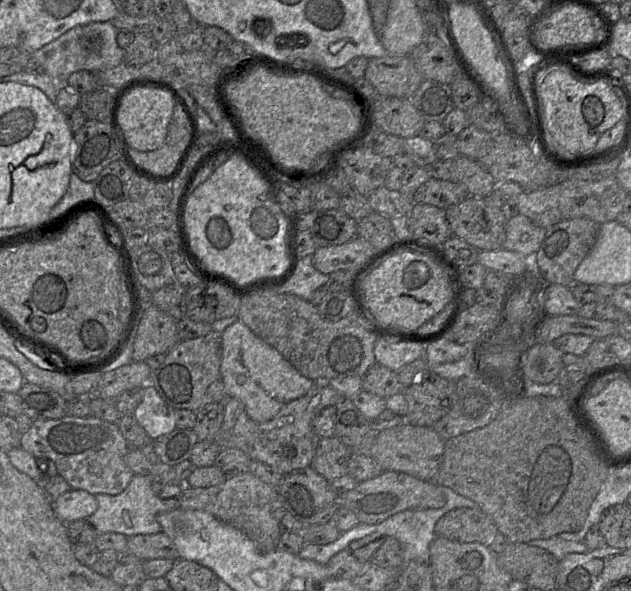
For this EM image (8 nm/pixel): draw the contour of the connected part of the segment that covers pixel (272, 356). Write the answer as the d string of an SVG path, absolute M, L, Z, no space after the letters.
M239 320L221 333L220 373L226 398L241 401L248 416L258 423L271 420L287 403L305 395L315 384Z

